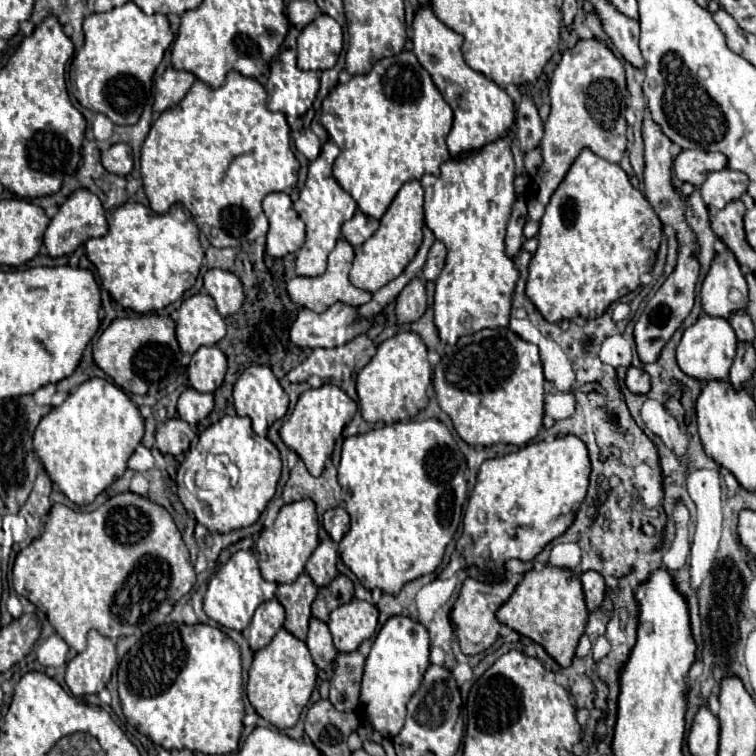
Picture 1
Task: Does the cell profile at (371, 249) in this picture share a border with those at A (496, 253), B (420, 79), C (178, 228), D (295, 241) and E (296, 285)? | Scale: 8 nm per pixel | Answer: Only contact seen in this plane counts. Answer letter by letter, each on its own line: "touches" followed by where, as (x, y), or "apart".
A: touches (423, 201)
B: touches (395, 195)
C: apart
D: apart
E: touches (350, 280)

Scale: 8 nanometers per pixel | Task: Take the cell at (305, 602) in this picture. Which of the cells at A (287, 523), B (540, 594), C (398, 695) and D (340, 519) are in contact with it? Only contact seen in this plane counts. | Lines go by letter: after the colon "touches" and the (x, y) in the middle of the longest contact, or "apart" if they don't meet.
A: touches (292, 582)
B: apart
C: apart
D: apart

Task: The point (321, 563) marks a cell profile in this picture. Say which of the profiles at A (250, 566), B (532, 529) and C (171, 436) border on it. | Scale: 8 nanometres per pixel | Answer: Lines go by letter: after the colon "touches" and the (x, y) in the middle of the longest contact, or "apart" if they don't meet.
A: apart
B: apart
C: apart

